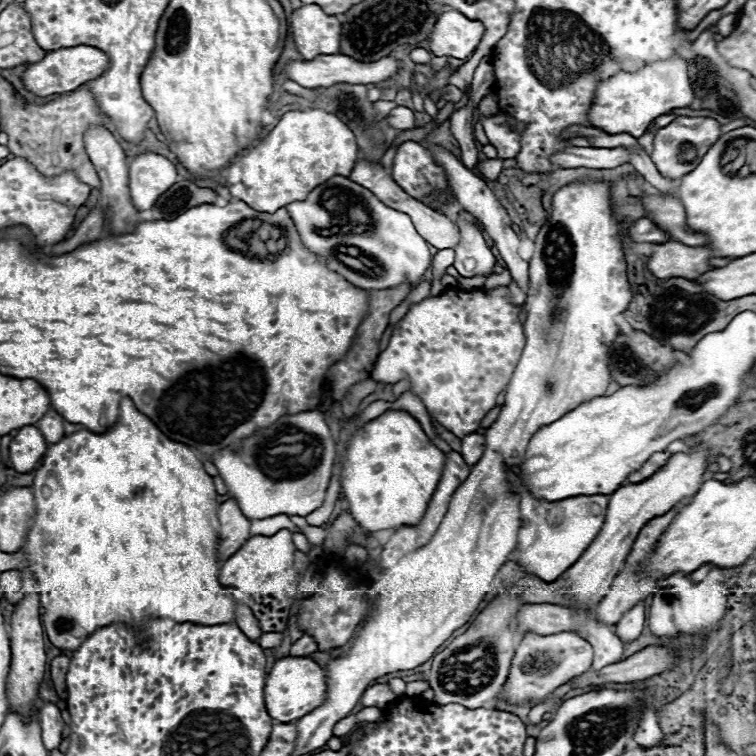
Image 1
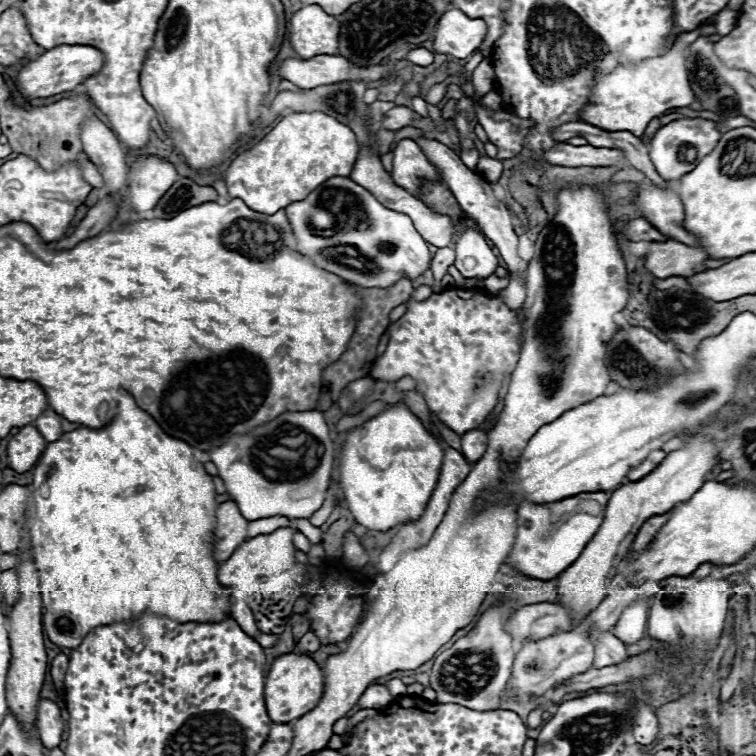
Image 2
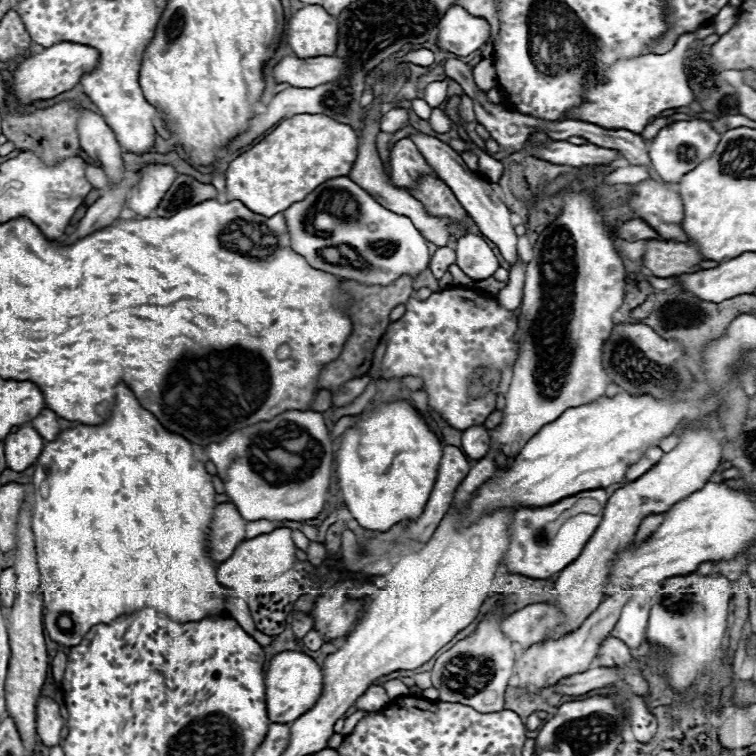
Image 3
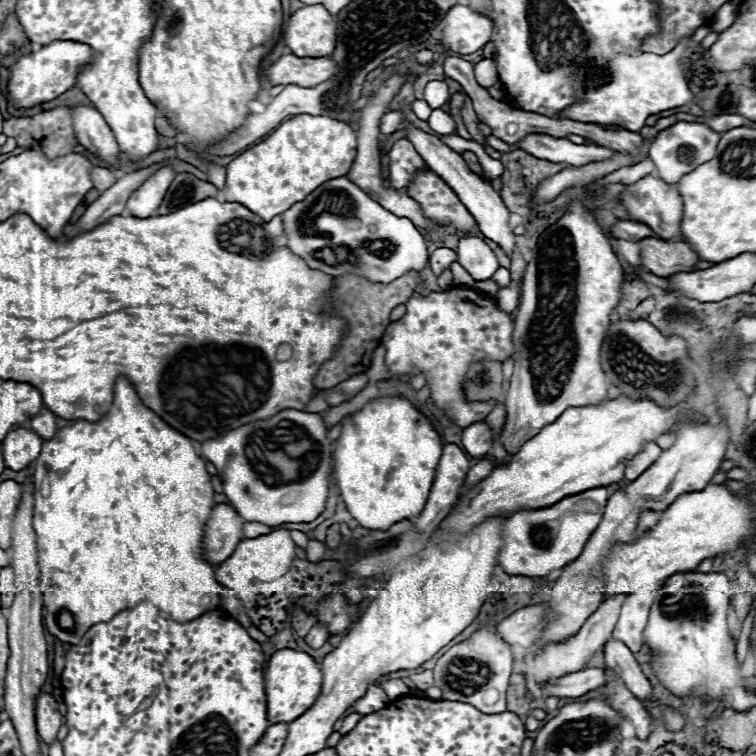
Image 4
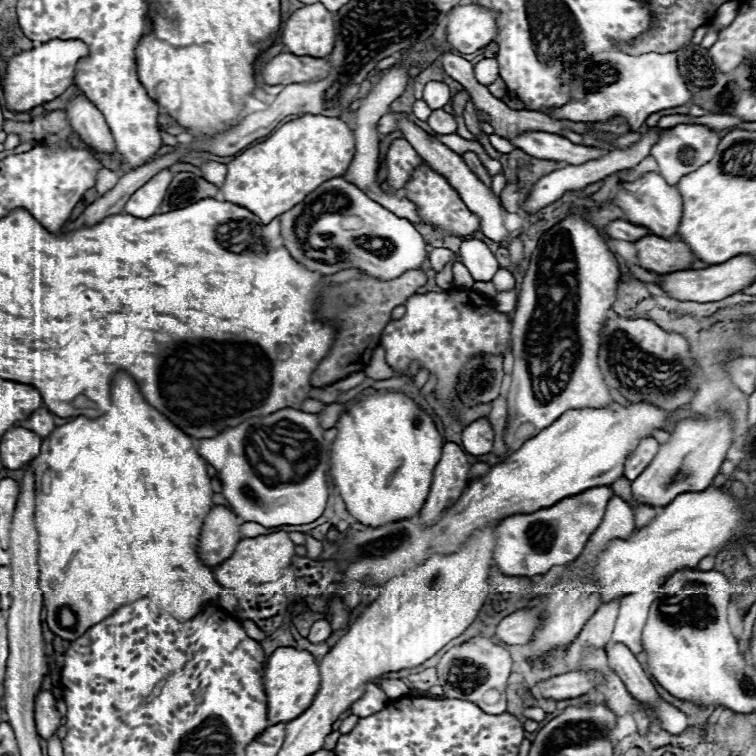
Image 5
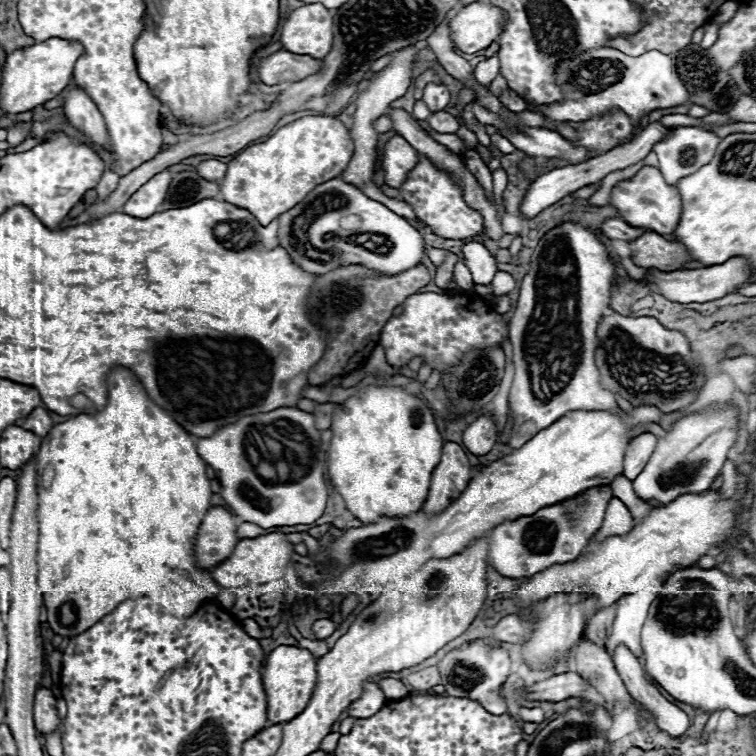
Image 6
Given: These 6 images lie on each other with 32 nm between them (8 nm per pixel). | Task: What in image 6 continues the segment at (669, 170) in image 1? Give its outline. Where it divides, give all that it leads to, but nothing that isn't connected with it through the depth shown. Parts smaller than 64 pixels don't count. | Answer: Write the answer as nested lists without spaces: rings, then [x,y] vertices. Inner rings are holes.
[[[680,126],[674,128],[662,142],[654,144],[654,152],[658,154],[658,170],[662,172],[668,184],[676,184],[682,176],[690,176],[698,172],[698,168],[706,166],[720,144],[720,138],[696,126]]]

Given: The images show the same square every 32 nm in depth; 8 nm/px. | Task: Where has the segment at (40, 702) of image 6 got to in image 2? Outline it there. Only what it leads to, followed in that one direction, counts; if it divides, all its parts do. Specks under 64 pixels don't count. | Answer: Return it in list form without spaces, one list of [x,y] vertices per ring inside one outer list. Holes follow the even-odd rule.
[[[40,698],[36,728],[38,728],[40,740],[46,748],[54,748],[62,742],[64,720],[60,718],[60,708],[56,702],[52,702],[48,698]]]

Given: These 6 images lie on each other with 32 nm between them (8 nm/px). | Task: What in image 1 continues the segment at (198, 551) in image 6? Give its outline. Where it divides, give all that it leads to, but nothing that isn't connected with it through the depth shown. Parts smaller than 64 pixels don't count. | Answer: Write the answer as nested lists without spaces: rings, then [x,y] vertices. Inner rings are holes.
[[[226,500],[220,504],[218,520],[218,558],[228,560],[250,538],[250,520],[240,512],[236,500]]]

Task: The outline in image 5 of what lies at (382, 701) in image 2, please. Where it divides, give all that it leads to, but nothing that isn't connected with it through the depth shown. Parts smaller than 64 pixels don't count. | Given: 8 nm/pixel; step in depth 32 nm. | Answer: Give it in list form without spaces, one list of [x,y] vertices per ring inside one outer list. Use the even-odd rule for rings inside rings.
[[[370,682],[370,684],[366,686],[364,696],[362,696],[360,700],[356,700],[356,702],[350,706],[350,712],[352,712],[354,716],[366,718],[366,716],[372,716],[374,712],[382,710],[382,708],[386,706],[386,702],[388,702],[386,694],[384,694],[376,684]]]

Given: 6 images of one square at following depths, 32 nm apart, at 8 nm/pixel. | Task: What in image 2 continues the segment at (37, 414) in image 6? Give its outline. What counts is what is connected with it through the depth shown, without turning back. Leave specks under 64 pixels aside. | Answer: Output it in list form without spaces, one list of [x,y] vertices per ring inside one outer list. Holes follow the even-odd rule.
[[[44,410],[42,416],[38,416],[34,422],[32,422],[34,428],[38,428],[38,432],[46,438],[46,442],[54,442],[60,438],[62,434],[62,428],[60,428],[60,416],[54,412],[54,410]]]

